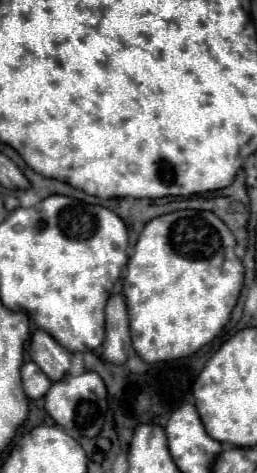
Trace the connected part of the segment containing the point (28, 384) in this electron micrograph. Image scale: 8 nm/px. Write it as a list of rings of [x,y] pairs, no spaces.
[[[26,362],[22,366],[22,386],[28,398],[42,398],[44,392],[48,392],[48,384],[50,378],[34,362]]]

